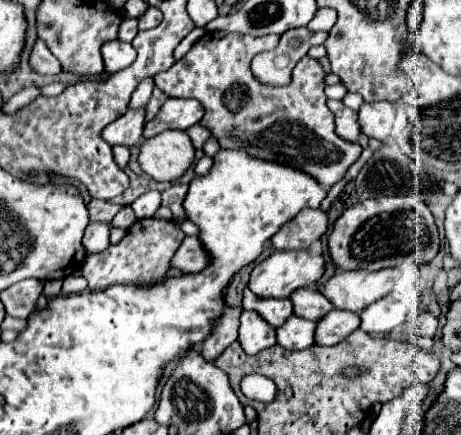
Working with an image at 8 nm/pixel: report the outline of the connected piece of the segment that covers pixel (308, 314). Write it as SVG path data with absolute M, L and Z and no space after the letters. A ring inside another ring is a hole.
M297 289L291 295L293 301L293 311L299 317L305 317L309 321L319 321L321 317L325 317L333 305L331 301L327 301L327 297L323 297L321 291L313 291L313 289Z

